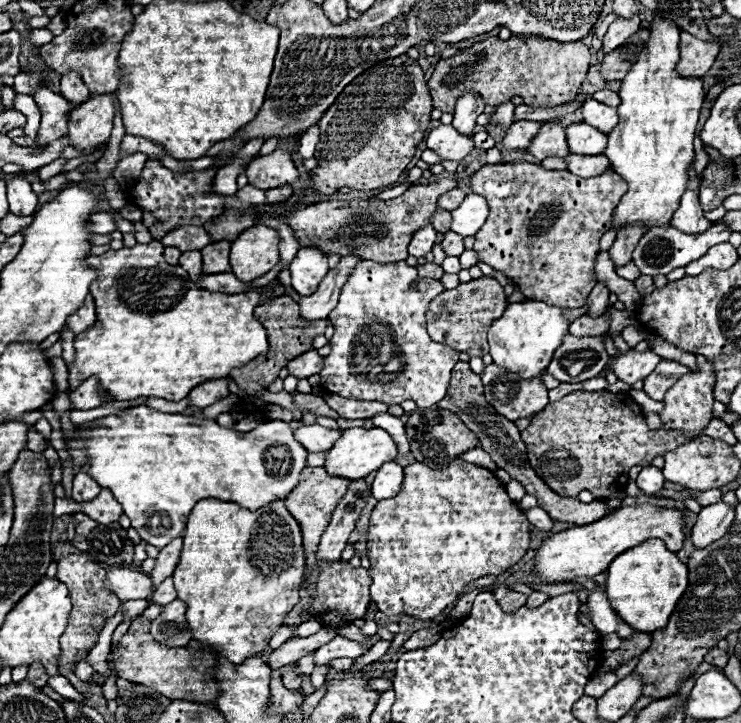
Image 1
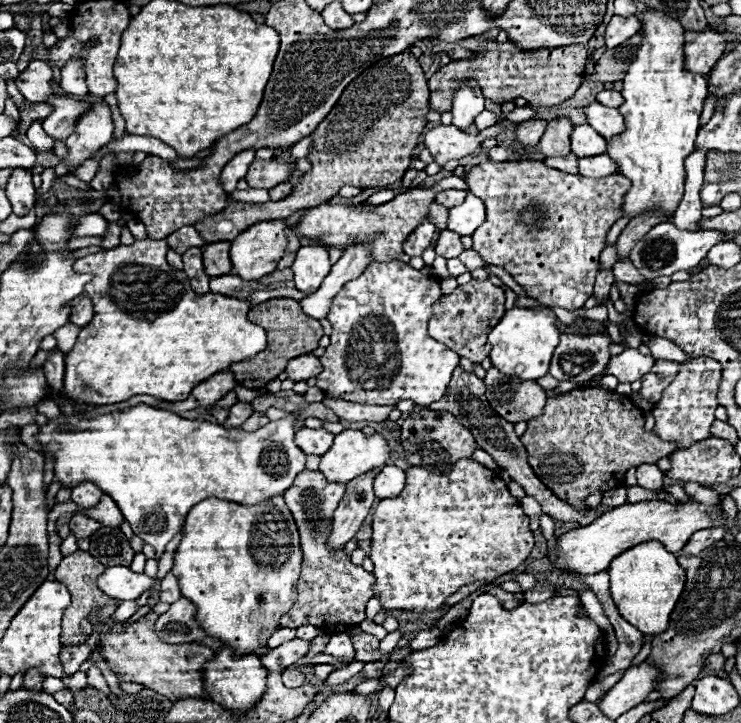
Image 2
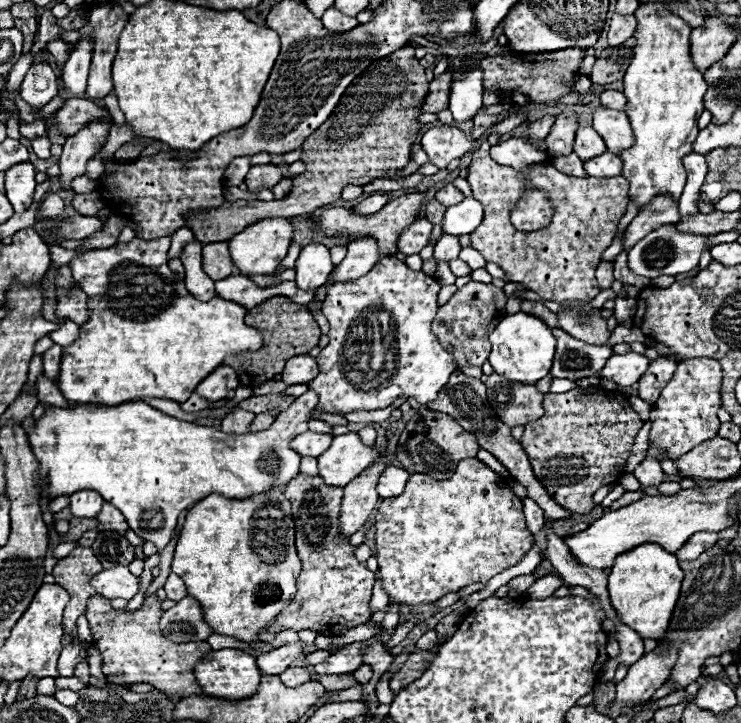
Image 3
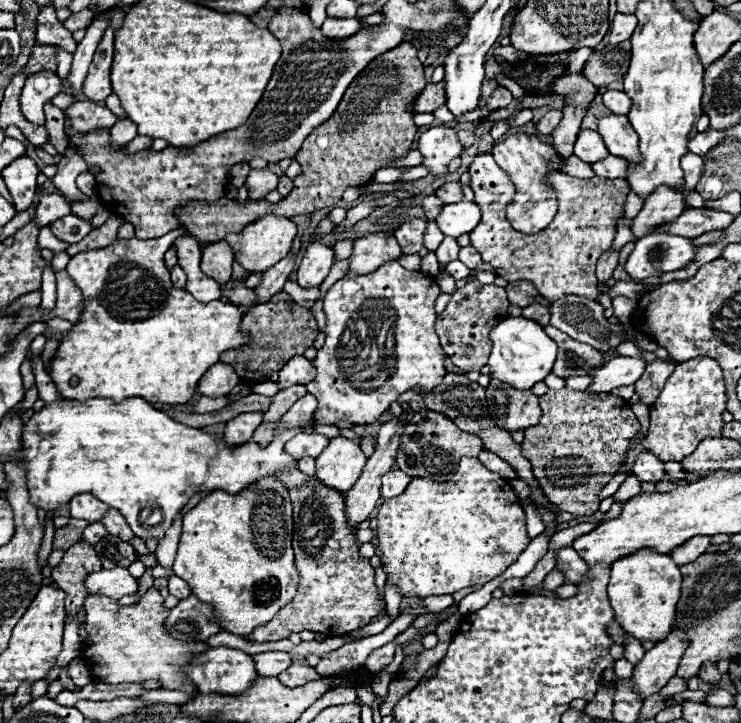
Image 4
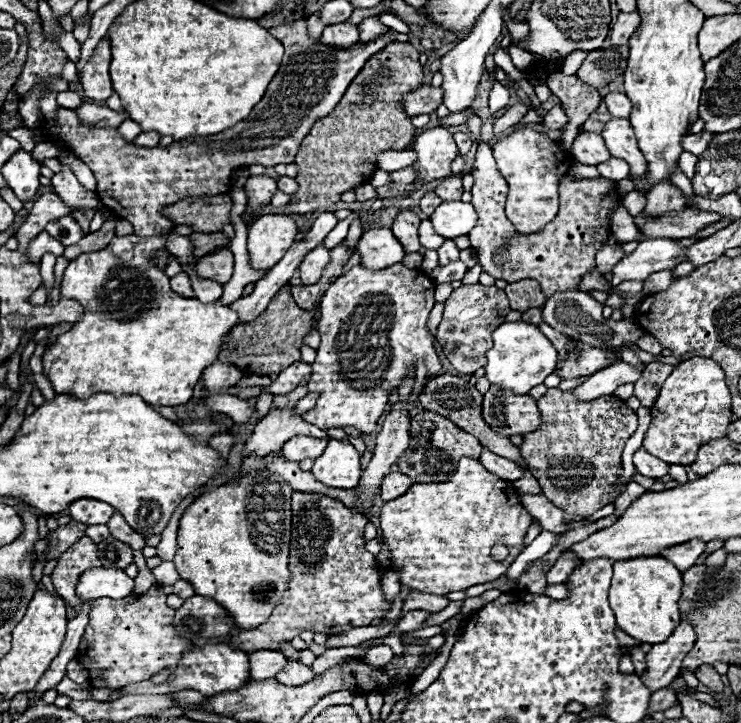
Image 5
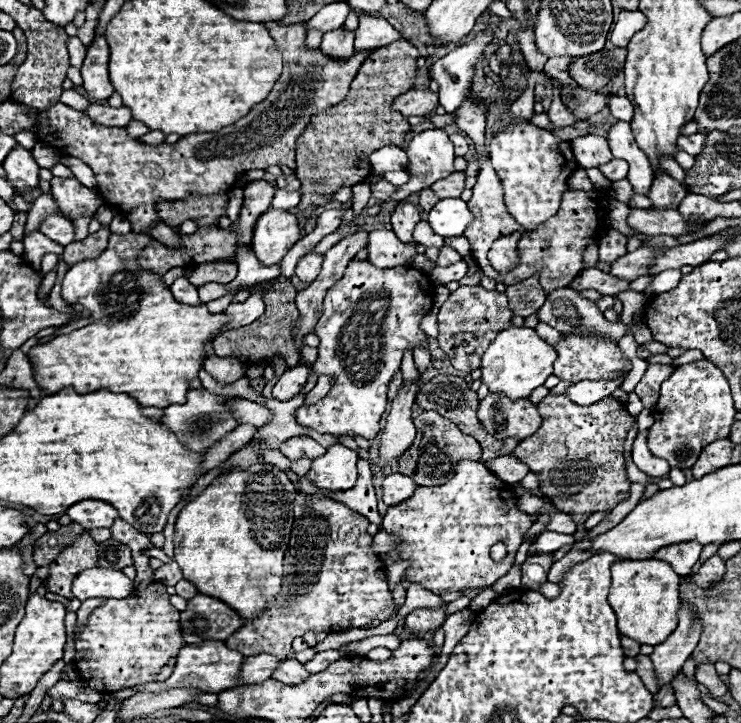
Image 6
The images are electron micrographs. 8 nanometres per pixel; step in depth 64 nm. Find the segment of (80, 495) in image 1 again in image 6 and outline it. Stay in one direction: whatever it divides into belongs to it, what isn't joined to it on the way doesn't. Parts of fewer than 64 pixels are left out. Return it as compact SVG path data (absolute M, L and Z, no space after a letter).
M82 500L72 504L66 514L72 522L82 524L86 530L90 528L110 528L112 522L118 518L118 510L112 504L102 500Z

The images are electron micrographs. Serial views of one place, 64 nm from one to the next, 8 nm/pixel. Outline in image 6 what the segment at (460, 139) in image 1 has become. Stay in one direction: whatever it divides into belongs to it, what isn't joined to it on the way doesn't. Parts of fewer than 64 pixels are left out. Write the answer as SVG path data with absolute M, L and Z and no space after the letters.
M442 128L416 134L408 142L406 152L410 158L406 166L410 180L388 200L404 200L412 192L420 192L454 172L454 144Z

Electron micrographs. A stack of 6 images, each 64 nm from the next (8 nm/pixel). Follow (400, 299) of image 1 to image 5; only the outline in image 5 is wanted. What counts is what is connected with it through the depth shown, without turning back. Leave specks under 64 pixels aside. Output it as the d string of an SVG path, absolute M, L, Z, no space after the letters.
M394 264L382 270L366 270L354 266L344 276L336 278L336 282L330 284L320 302L322 320L316 324L316 328L322 334L322 342L318 348L318 356L312 364L312 380L308 382L308 390L318 392L320 396L316 408L306 412L302 420L322 430L352 426L362 434L370 434L374 432L378 418L386 410L392 390L402 386L408 368L416 368L418 362L424 362L428 380L436 378L442 364L434 350L436 338L426 328L430 310L436 302L434 288L436 284L426 272L410 270L402 264Z

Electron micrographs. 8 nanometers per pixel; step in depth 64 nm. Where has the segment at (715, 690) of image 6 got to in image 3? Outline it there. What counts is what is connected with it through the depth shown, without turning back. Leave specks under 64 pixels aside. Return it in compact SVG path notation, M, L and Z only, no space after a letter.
M708 658L708 662L704 662L704 668L702 668L702 674L708 676L708 678L714 678L716 674L720 674L724 668L720 664L720 658Z

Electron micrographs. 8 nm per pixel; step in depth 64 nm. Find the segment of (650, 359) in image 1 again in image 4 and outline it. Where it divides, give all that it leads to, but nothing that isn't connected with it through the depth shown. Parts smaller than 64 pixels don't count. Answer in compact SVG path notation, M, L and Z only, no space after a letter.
M632 356L610 358L602 368L594 370L594 382L588 386L588 392L610 392L618 386L636 384L644 368L646 360L642 358L632 358Z

